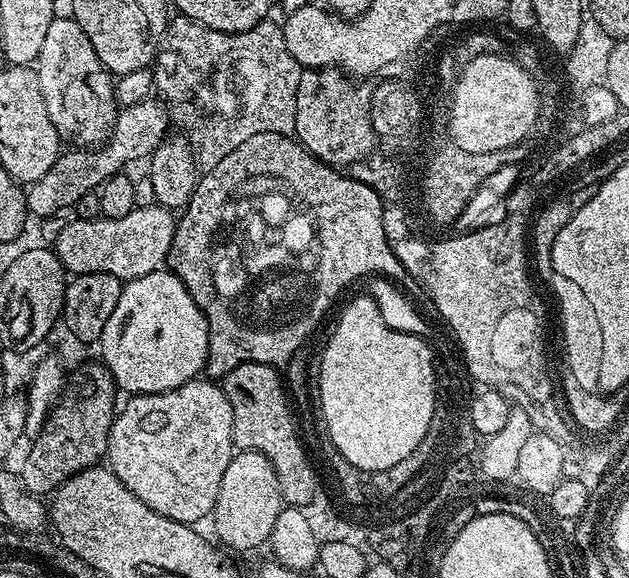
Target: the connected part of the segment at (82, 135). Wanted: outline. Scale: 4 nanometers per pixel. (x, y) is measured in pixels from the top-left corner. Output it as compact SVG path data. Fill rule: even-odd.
M54 18L46 30L42 50L34 65L40 93L46 102L46 114L58 130L61 141L72 146L99 146L112 135L118 105L114 77L102 66L90 38L74 18Z

